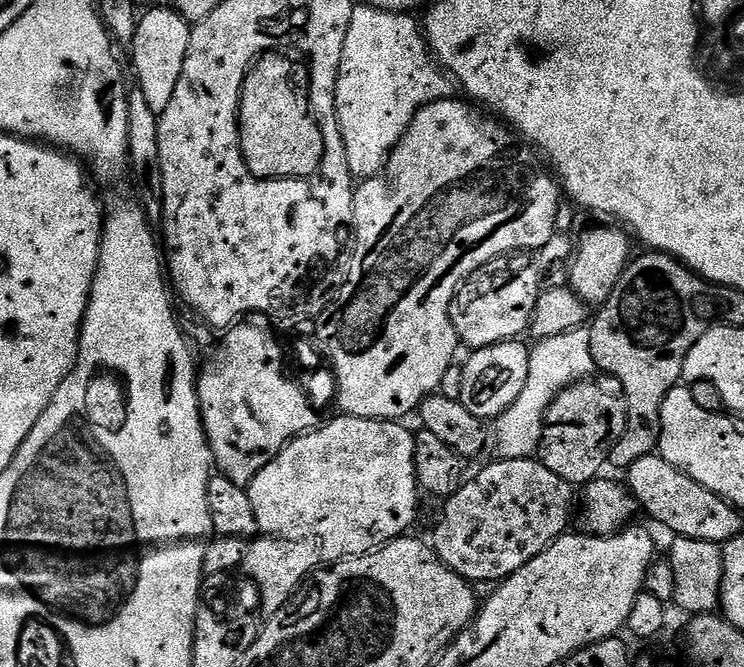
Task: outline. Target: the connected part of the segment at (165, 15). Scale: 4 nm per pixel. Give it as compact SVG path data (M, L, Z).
M157 6L137 19L136 33L130 45L132 64L136 67L135 83L142 90L150 110L157 114L164 112L166 106L170 106L170 98L174 98L178 78L182 78L182 62L186 62L191 33L189 21L172 8Z

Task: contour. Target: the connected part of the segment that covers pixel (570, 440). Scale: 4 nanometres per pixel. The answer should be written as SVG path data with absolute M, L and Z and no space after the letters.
M603 374L593 375L586 380L580 380L568 388L563 388L554 398L548 412L544 415L544 433L540 439L538 459L546 466L546 470L554 470L558 478L562 478L573 486L585 486L604 472L604 464L609 463L612 448L622 438L628 421L628 403L622 382L618 378Z

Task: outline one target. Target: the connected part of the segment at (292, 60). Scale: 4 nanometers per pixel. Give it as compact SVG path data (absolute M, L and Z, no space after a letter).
M292 32L288 44L276 40L272 48L260 48L248 60L248 68L240 72L240 92L236 92L236 152L240 152L240 168L256 184L305 184L320 169L326 155L324 135L310 111L309 43L310 37L305 32Z

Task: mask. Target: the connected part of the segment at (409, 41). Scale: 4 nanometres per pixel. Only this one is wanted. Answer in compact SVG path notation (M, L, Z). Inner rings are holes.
M371 2L357 3L350 14L350 26L346 30L346 46L342 46L342 62L338 70L338 78L334 81L334 91L336 93L336 120L340 124L342 142L346 146L346 162L350 166L353 177L359 178L361 181L371 180L383 173L384 166L388 162L388 155L392 153L393 146L399 142L402 134L415 118L420 108L425 108L428 104L433 104L439 100L447 100L453 95L453 81L450 79L449 73L441 68L434 59L421 25L418 23L417 17L416 20L414 17L415 15L406 12L387 12L381 8L374 7Z

